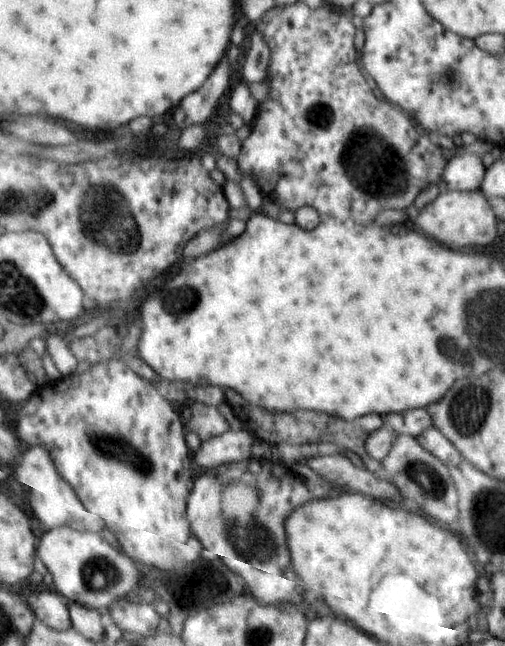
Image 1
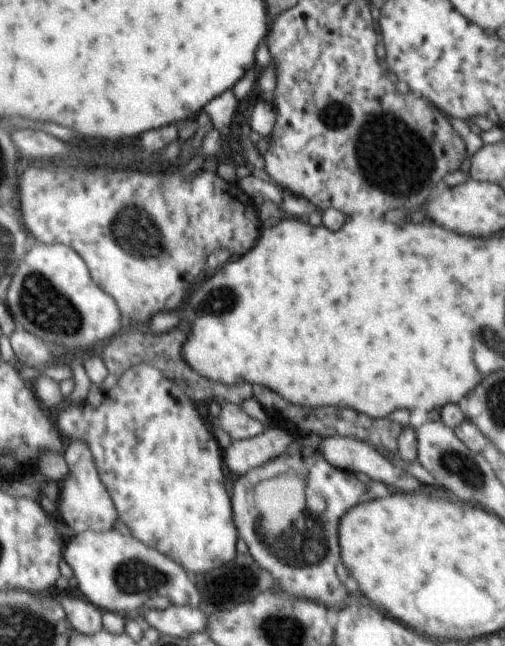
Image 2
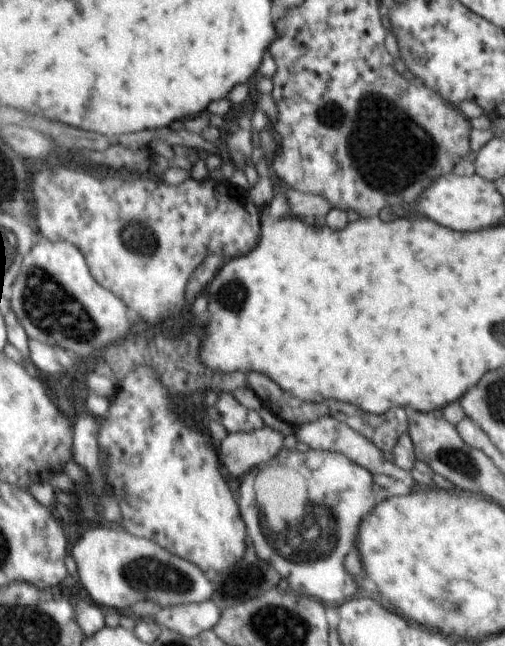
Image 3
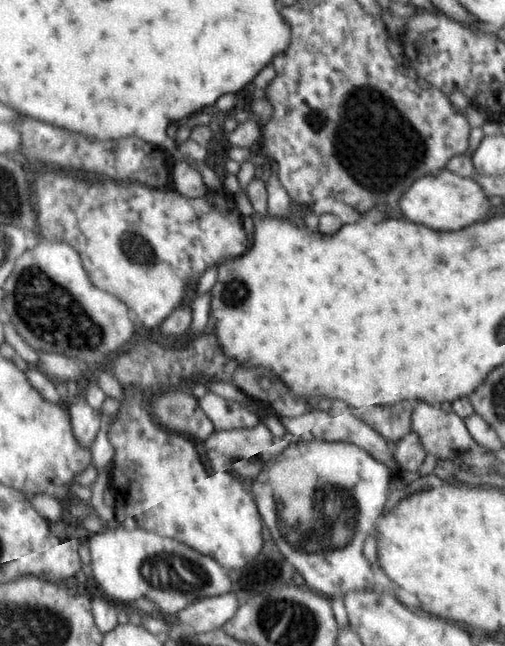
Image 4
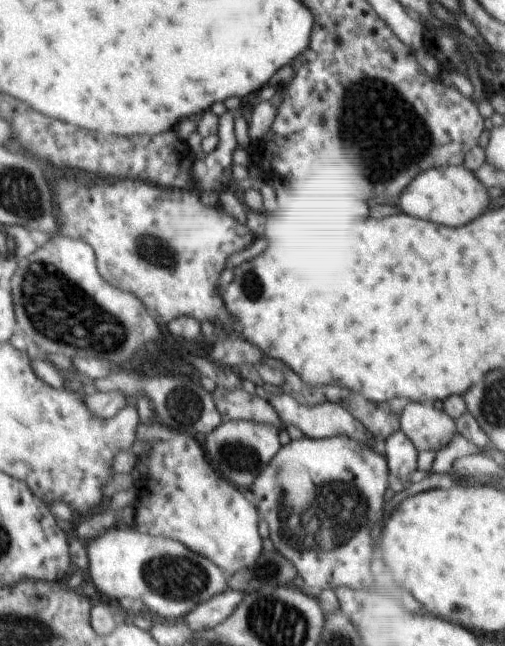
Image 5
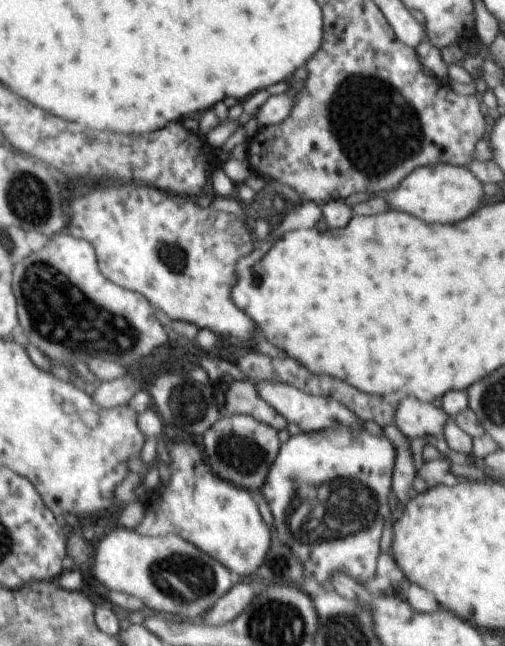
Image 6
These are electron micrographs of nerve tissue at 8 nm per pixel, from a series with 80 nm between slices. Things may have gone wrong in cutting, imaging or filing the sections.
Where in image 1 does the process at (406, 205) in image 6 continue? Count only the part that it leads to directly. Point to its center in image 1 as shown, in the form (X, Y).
(459, 219)

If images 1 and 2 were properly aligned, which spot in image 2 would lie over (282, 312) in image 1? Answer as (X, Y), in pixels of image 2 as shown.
(310, 315)

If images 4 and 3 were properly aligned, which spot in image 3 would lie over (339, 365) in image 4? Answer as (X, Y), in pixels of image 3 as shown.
(347, 362)

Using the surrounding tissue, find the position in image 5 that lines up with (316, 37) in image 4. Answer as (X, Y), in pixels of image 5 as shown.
(324, 34)

